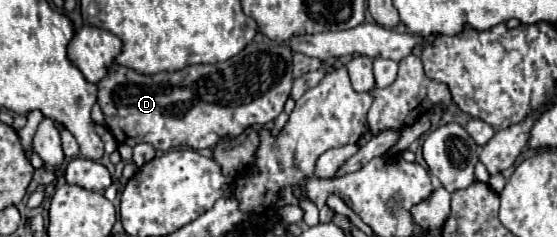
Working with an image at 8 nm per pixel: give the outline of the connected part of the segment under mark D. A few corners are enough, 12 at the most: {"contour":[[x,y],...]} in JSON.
{"contour":[[258,33],[216,65],[114,65],[118,143],[214,149],[274,121],[292,49]]}

